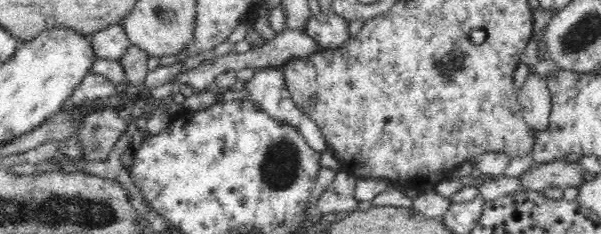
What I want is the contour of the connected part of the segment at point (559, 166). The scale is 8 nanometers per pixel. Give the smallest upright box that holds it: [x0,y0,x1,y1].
[517,158,584,191]

